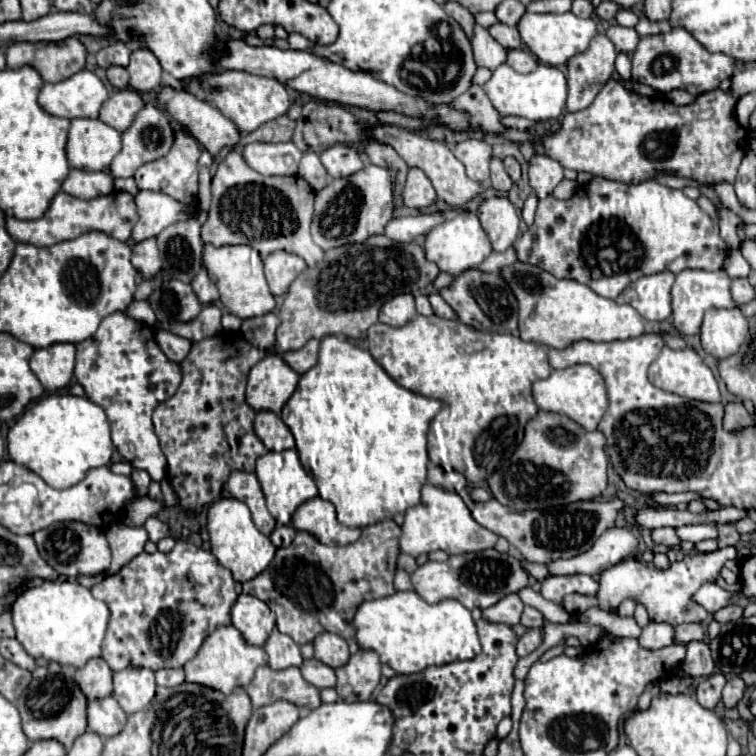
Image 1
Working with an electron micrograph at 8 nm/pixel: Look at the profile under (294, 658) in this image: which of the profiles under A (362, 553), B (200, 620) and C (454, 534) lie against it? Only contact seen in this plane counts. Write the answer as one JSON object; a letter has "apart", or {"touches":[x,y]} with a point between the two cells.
{"A":{"touches":[289,636]},"B":"apart","C":"apart"}

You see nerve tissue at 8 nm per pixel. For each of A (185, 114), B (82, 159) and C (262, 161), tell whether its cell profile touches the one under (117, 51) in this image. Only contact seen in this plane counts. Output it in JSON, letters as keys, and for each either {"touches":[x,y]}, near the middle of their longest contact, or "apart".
{"A":"apart","B":"apart","C":"apart"}

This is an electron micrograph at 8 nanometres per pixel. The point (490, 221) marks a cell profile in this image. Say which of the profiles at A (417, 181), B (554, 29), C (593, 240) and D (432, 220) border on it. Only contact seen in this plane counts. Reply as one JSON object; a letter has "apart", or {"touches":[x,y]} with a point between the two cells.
{"A":"apart","B":"apart","C":{"touches":[515,240]},"D":"apart"}

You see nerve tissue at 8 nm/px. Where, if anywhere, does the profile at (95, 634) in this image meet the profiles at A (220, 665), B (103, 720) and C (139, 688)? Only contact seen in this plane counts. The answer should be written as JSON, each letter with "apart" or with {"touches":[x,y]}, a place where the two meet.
{"A":"apart","B":"apart","C":"apart"}

